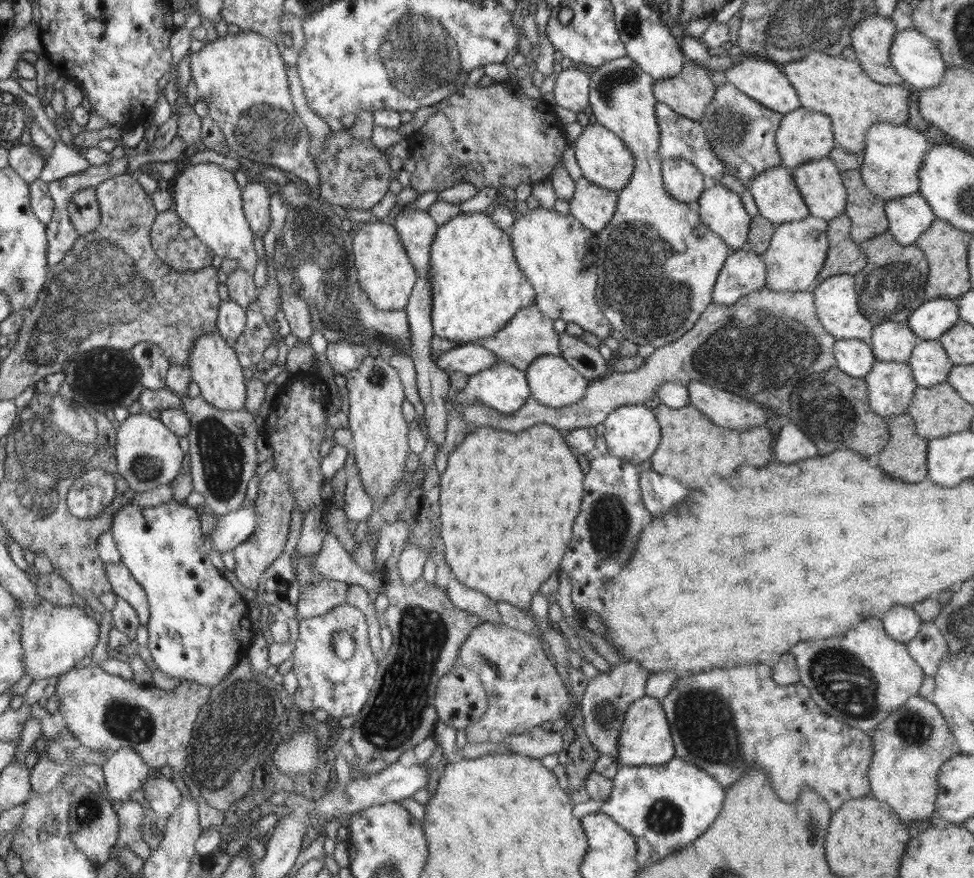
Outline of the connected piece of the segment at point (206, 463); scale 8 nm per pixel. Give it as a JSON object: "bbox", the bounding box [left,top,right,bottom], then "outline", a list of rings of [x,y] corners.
{"bbox":[180,395,259,516],"outline":[[[200,395],[182,397],[180,407],[191,422],[186,438],[189,442],[193,490],[204,496],[208,513],[219,516],[237,511],[246,498],[248,482],[255,476],[259,464],[255,445],[259,433],[254,423],[257,414],[245,409],[220,410]]]}

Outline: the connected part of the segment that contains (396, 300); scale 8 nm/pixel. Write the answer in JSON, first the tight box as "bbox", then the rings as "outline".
{"bbox":[352,220,416,311],"outline":[[[377,220],[361,224],[353,231],[352,254],[359,285],[368,295],[369,302],[380,311],[402,311],[416,284],[416,273],[406,249],[392,224]]]}

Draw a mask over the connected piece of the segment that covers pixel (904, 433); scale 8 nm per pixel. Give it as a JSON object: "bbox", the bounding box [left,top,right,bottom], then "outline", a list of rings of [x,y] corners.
{"bbox":[878,415,927,483],"outline":[[[909,415],[885,418],[890,434],[888,444],[879,452],[878,467],[894,479],[914,483],[927,476],[927,439],[915,431],[914,419]]]}

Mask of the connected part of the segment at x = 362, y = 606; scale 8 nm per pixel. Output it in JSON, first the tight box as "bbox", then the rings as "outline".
{"bbox":[346,585,385,662],"outline":[[[350,585],[350,588],[348,588],[346,603],[355,606],[355,608],[358,608],[358,610],[364,614],[368,624],[369,643],[374,658],[376,660],[380,660],[381,662],[385,657],[385,654],[382,650],[382,641],[380,639],[381,627],[378,621],[378,616],[376,615],[374,602],[370,600],[368,591],[357,585]]]}

